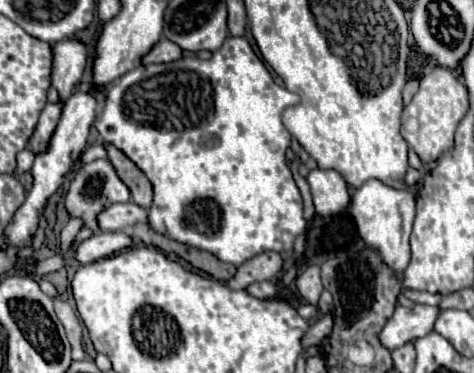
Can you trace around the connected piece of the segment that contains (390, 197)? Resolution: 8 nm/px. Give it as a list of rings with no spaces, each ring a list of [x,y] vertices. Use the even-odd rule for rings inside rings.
[[[368,180],[358,190],[354,190],[352,200],[352,218],[356,222],[360,238],[370,246],[372,250],[378,250],[382,262],[394,270],[394,276],[402,280],[402,274],[406,266],[410,264],[410,230],[414,222],[414,210],[416,210],[416,198],[408,190],[396,190],[392,186],[386,186],[378,180]]]

